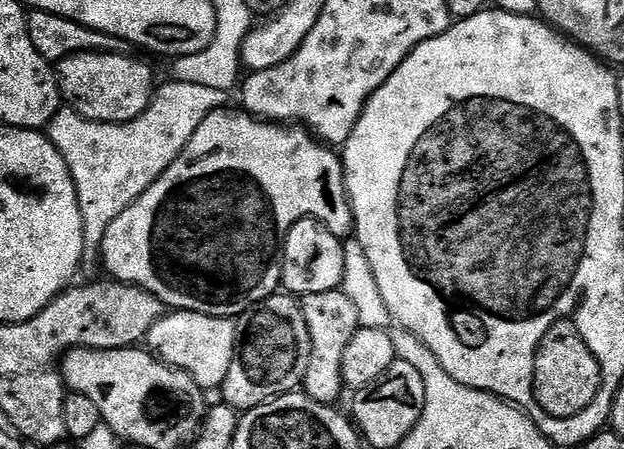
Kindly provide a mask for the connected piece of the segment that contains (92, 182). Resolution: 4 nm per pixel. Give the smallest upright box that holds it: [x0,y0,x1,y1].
[46,80,229,280]

